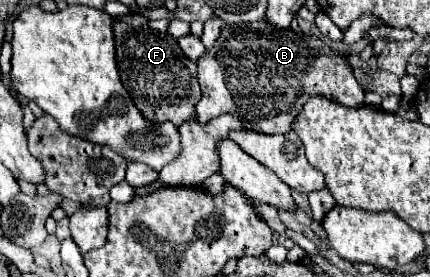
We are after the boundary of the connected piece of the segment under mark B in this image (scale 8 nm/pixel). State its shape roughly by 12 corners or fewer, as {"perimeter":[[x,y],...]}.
{"perimeter":[[294,30],[222,32],[200,124],[288,134],[312,96],[364,106],[342,52]]}

